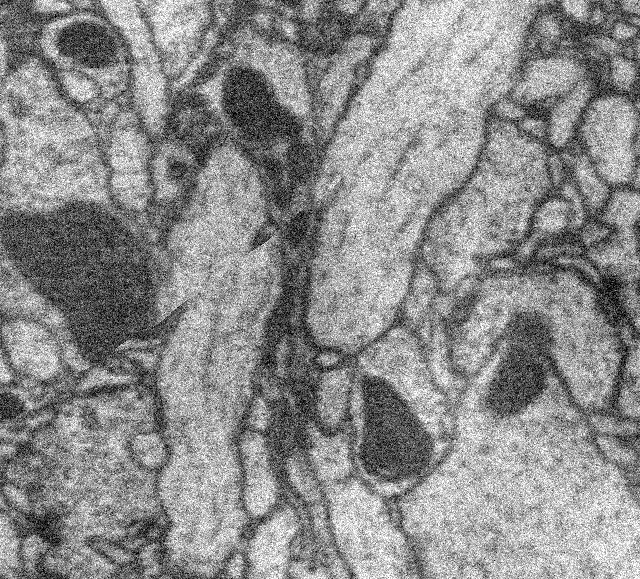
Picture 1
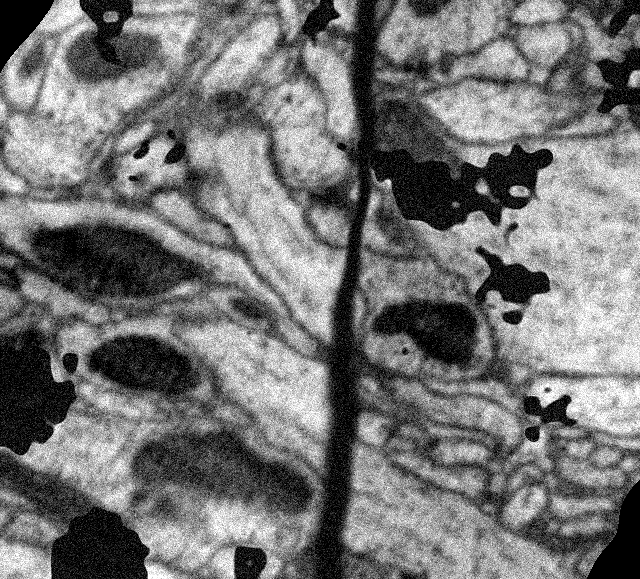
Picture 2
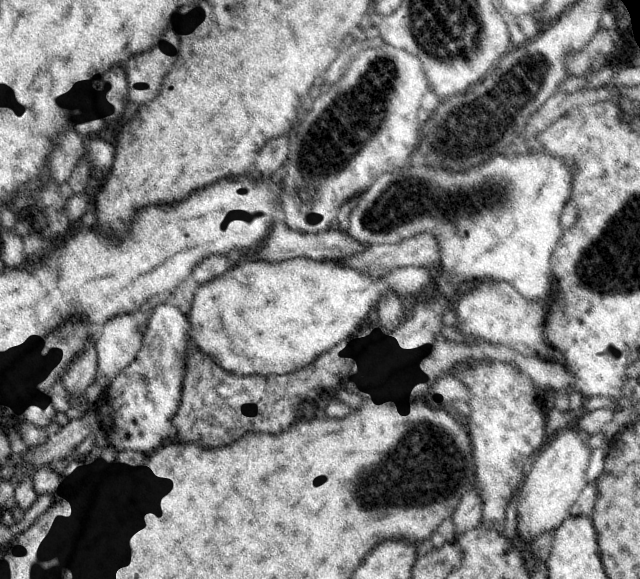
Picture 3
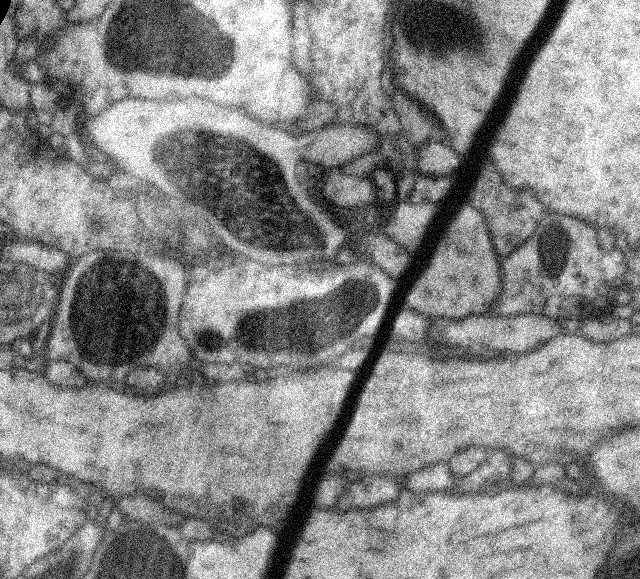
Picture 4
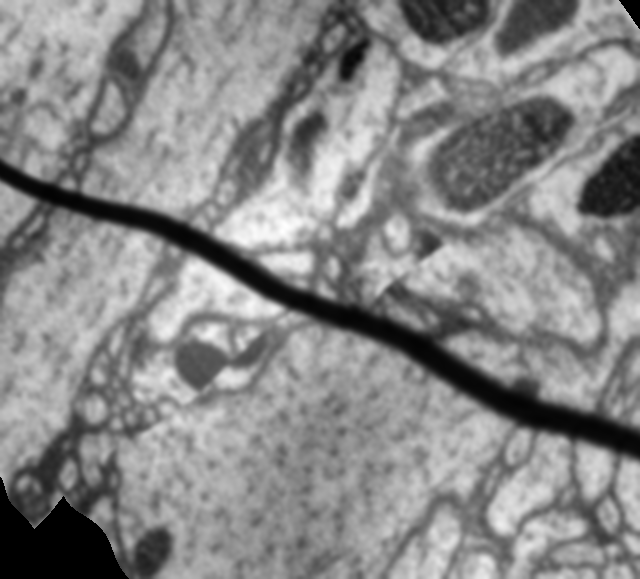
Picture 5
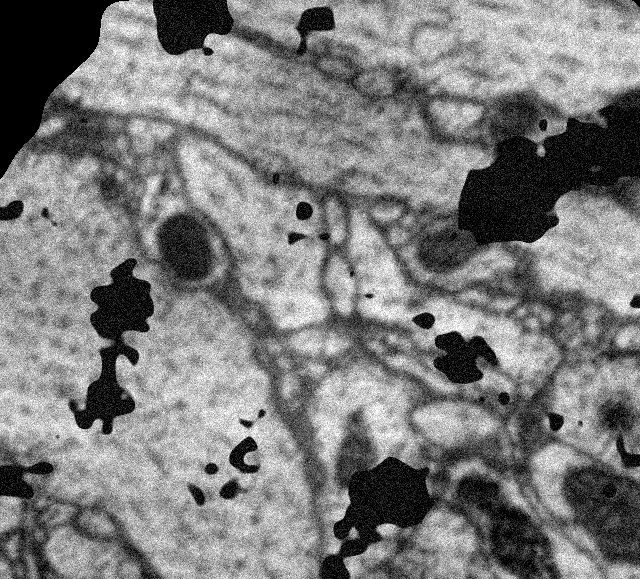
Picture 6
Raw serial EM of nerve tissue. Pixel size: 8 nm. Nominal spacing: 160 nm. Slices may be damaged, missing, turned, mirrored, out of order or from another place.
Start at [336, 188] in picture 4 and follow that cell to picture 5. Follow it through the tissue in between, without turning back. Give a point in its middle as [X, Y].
[397, 227]

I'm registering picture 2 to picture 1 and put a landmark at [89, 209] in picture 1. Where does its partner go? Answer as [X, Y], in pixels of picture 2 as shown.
[147, 455]

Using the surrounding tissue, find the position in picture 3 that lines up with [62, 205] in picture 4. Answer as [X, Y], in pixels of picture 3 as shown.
[567, 61]

